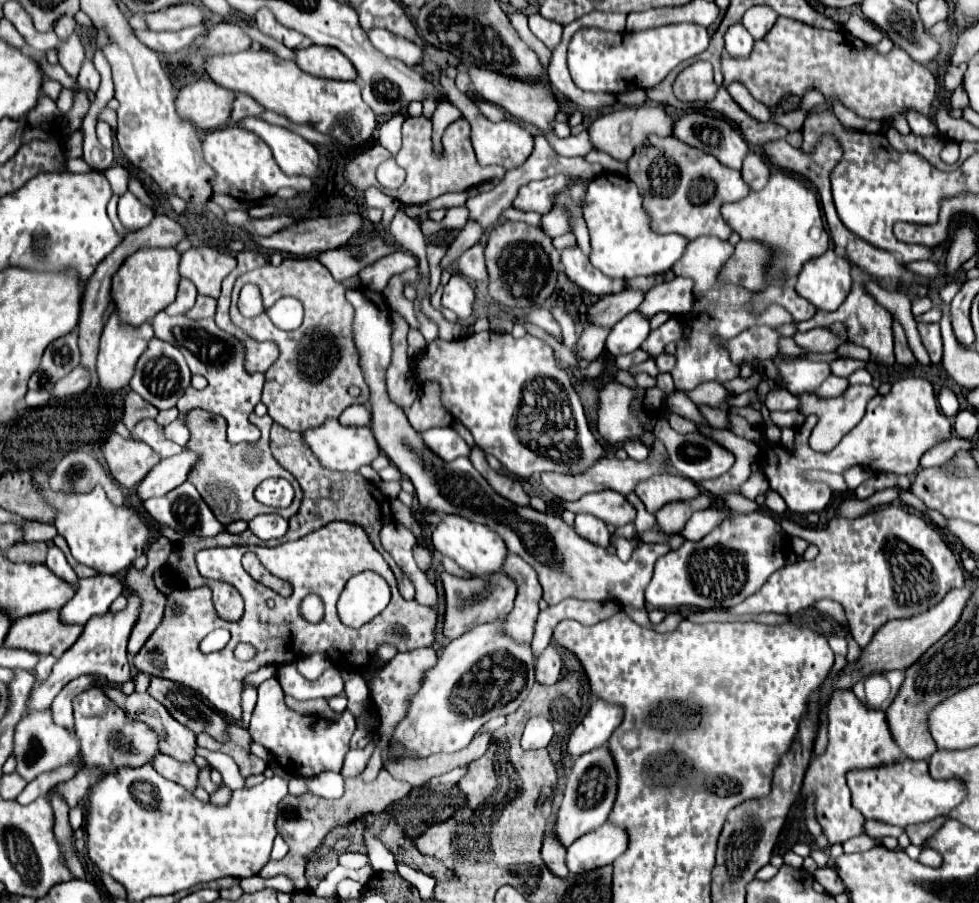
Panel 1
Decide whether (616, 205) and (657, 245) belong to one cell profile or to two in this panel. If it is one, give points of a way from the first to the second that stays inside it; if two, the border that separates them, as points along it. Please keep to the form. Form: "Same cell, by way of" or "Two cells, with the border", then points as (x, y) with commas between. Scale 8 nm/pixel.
Same cell, by way of (640, 225)

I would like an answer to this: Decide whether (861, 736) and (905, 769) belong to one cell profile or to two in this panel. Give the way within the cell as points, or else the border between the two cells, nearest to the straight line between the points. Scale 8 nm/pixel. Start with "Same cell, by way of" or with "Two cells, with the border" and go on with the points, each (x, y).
Two cells, with the border (866, 820), (862, 814), (857, 814), (852, 805), (852, 796), (846, 783), (847, 772), (854, 769), (878, 768), (891, 765), (902, 759), (902, 757)

